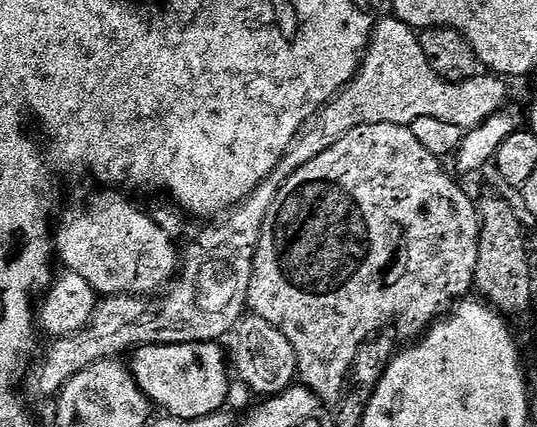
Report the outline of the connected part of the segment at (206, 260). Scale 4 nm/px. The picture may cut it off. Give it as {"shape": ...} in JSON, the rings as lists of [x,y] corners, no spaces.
{"shape":[[[389,18],[390,20],[379,19],[374,25],[374,33],[370,36],[370,45],[366,47],[366,55],[362,57],[362,65],[358,68],[358,72],[351,78],[349,84],[334,97],[333,100],[327,102],[323,108],[313,116],[313,118],[307,123],[306,127],[302,129],[298,134],[297,140],[294,145],[291,146],[286,152],[286,156],[278,165],[273,174],[259,186],[258,189],[249,196],[246,201],[238,205],[233,209],[221,221],[222,224],[219,228],[210,228],[214,226],[206,226],[202,233],[191,242],[187,248],[184,248],[184,259],[180,264],[180,271],[176,279],[165,289],[164,294],[159,295],[157,298],[139,298],[137,296],[107,296],[99,303],[98,308],[94,311],[94,315],[91,316],[89,324],[79,327],[73,334],[66,334],[63,340],[58,340],[50,349],[46,352],[46,357],[42,360],[42,365],[38,369],[35,367],[32,372],[32,380],[34,376],[34,392],[38,396],[50,396],[50,398],[57,397],[61,392],[65,384],[70,381],[73,376],[80,374],[80,370],[88,370],[88,366],[92,366],[96,362],[104,362],[105,360],[113,360],[121,357],[121,352],[129,353],[131,350],[137,350],[144,346],[160,346],[161,344],[213,344],[221,341],[221,336],[226,336],[235,331],[238,325],[242,323],[244,317],[248,312],[248,305],[246,299],[248,298],[248,290],[250,289],[250,283],[252,282],[252,270],[254,269],[254,259],[256,258],[256,250],[260,246],[260,238],[262,237],[262,231],[264,230],[264,222],[268,218],[268,212],[272,210],[272,204],[276,202],[276,196],[279,190],[282,188],[282,183],[290,177],[296,170],[300,170],[300,166],[304,166],[308,162],[312,162],[312,158],[316,158],[316,154],[324,154],[324,150],[328,150],[328,146],[336,146],[336,142],[340,142],[340,138],[344,138],[344,134],[348,134],[348,130],[352,130],[356,126],[376,126],[377,124],[404,124],[409,126],[412,122],[416,122],[416,118],[440,118],[440,122],[452,122],[452,126],[460,126],[463,130],[469,130],[480,126],[486,119],[492,118],[497,112],[507,107],[510,92],[506,89],[507,81],[503,77],[497,74],[479,74],[474,76],[470,80],[465,80],[462,84],[453,84],[448,82],[444,78],[440,78],[440,74],[436,74],[436,70],[432,70],[432,66],[428,66],[428,58],[424,58],[424,50],[420,46],[418,41],[419,33],[413,28],[409,28],[403,20],[397,18]]]}

